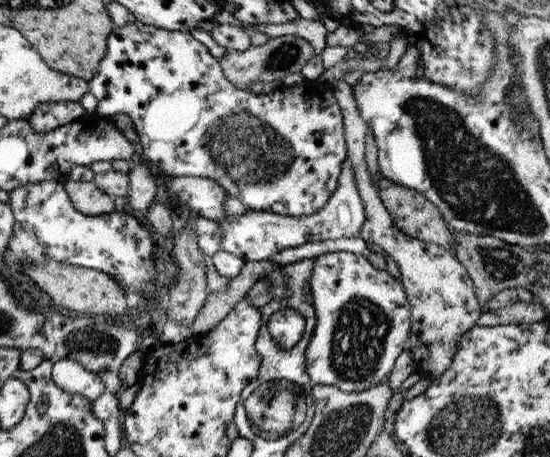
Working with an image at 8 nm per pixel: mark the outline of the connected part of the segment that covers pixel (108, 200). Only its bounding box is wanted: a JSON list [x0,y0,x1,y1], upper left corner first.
[63,180,115,216]

